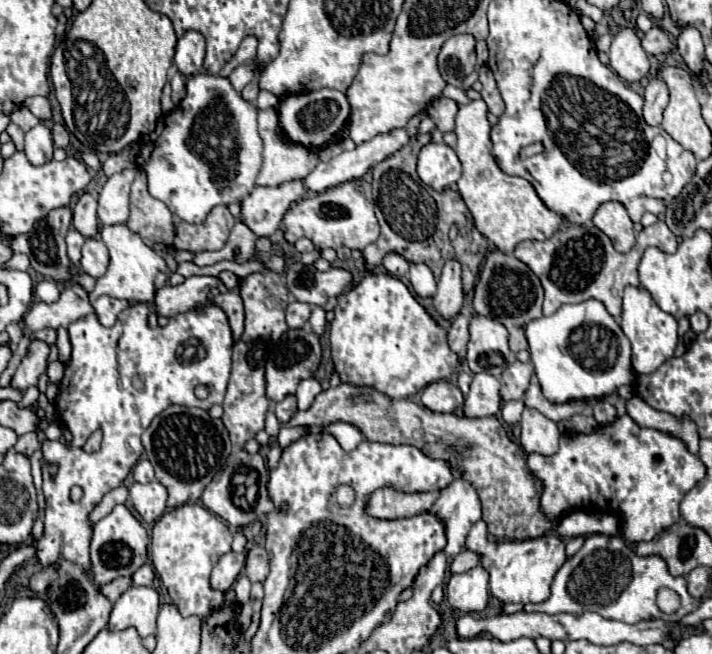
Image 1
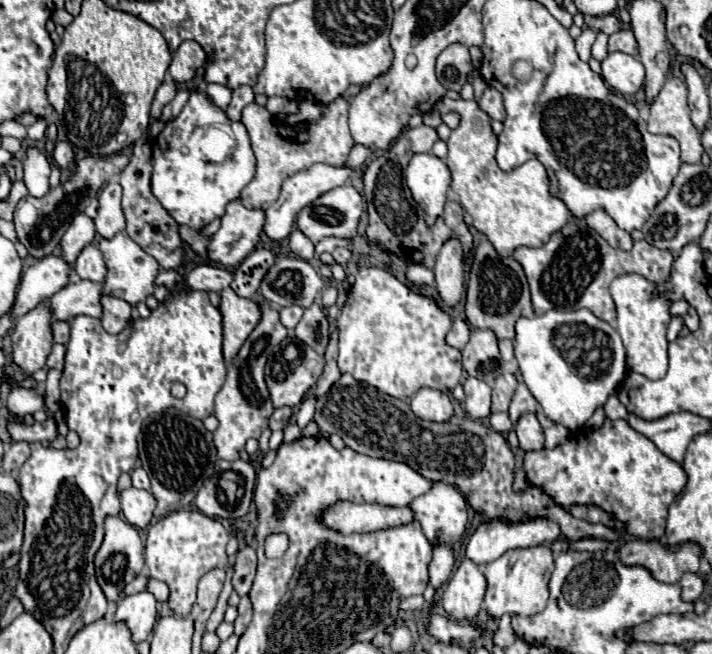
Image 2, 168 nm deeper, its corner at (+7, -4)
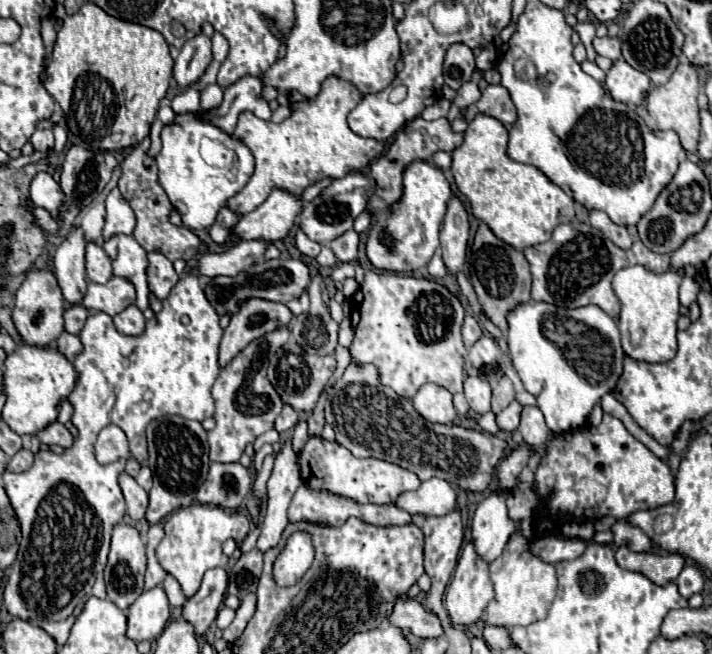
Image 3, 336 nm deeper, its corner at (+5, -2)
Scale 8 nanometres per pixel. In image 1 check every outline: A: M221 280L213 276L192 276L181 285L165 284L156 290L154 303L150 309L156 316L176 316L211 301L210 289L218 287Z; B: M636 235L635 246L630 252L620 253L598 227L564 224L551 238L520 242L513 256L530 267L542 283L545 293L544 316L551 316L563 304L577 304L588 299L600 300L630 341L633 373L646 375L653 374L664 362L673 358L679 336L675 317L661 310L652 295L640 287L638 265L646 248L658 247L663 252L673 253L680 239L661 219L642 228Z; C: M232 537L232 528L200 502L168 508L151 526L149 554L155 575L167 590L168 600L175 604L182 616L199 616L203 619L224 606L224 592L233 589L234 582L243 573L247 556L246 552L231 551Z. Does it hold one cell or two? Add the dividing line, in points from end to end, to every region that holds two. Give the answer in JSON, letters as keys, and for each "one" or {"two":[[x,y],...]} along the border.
{"A":"one","B":{"two":[[639,286],[630,284],[623,291],[622,309],[618,322]]},"C":{"two":[[230,551],[224,553],[217,560],[210,572],[209,584],[223,592]]}}

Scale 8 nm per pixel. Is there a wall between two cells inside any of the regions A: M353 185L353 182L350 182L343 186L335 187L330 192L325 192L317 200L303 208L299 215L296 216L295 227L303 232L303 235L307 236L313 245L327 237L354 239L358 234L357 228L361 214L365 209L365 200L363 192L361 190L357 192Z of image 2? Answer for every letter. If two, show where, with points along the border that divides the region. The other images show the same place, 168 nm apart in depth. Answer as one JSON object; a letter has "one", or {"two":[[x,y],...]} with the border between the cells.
{"A":"one"}

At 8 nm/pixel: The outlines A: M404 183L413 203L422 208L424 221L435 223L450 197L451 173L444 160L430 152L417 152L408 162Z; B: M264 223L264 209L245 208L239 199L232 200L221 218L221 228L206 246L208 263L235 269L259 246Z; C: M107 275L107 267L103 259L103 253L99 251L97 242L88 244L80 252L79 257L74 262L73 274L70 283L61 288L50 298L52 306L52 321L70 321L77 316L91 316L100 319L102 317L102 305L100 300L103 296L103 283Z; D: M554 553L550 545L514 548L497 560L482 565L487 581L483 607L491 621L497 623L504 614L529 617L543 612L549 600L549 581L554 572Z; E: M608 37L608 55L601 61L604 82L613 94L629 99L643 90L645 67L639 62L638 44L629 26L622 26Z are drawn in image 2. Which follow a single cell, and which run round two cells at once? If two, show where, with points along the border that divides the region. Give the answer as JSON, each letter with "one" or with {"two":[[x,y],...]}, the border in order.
{"A":"one","B":"one","C":{"two":[[73,274],[75,273],[82,278],[102,283]]},"D":"one","E":{"two":[[608,53],[623,51],[637,58]]}}

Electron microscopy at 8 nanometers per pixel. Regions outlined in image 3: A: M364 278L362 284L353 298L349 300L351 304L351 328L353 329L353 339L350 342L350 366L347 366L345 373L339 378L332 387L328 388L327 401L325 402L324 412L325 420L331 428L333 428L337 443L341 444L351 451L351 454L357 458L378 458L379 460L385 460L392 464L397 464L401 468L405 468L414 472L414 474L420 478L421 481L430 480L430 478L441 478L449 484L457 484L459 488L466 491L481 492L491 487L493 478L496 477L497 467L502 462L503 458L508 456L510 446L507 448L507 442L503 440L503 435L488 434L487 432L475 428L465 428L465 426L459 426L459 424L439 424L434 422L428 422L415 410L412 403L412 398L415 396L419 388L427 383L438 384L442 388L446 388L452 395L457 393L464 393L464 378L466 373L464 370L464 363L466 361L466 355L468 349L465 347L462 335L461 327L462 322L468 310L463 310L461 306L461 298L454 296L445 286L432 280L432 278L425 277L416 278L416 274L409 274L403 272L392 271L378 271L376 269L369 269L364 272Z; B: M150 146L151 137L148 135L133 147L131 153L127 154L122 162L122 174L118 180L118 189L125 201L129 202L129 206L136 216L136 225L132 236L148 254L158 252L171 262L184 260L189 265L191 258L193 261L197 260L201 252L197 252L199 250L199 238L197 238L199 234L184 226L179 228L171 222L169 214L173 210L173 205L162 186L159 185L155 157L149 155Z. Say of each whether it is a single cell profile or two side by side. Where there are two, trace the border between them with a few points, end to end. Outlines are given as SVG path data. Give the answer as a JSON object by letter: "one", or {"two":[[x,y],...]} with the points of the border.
{"A":{"two":[[350,365],[373,364],[377,370],[377,378],[382,383],[398,395],[411,399]]},"B":"one"}

